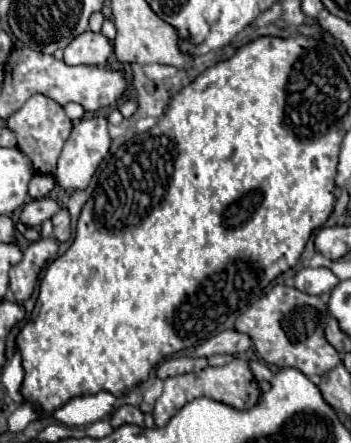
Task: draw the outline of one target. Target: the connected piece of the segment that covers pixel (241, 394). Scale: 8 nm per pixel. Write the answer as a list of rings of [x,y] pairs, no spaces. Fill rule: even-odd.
[[[233,359],[231,363],[223,365],[223,367],[205,367],[199,373],[185,373],[185,375],[175,375],[163,381],[163,395],[155,401],[155,425],[163,427],[167,425],[167,421],[179,413],[179,409],[187,403],[193,401],[195,397],[211,397],[219,403],[231,405],[233,409],[251,409],[259,403],[261,397],[261,389],[249,369],[249,363],[243,359]]]

